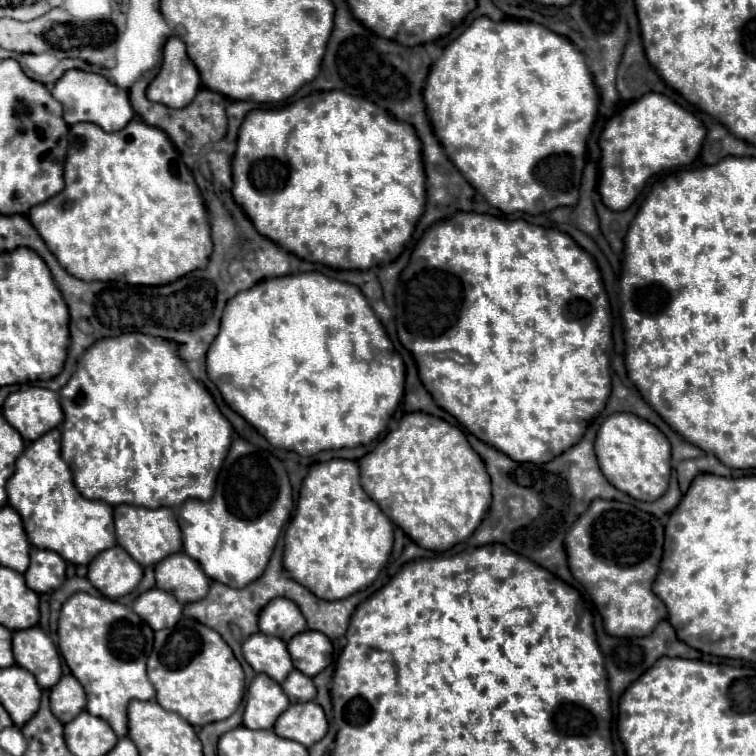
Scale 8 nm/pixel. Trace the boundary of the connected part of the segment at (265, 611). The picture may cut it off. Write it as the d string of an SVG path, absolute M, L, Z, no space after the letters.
M274 598L258 614L258 628L266 636L288 642L294 634L306 630L306 620L294 602L286 598Z

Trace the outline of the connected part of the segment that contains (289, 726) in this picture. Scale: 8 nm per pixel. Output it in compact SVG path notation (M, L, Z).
M316 702L292 704L276 720L274 732L280 738L300 742L308 748L314 742L324 738L324 734L328 732L328 722L326 722L324 710Z

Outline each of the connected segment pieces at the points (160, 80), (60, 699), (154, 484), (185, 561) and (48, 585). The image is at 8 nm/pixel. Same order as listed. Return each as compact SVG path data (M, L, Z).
M170 36L164 44L162 66L156 78L148 84L148 100L164 106L180 108L192 102L200 88L200 76L196 66L186 54L186 46L180 38Z
M72 674L62 676L60 682L50 690L52 714L56 714L56 718L62 724L76 718L76 714L80 714L84 710L84 706L86 706L84 688L80 686L80 682L76 682L76 678Z
M122 334L118 338L104 338L100 342L94 342L78 360L76 372L68 380L68 384L60 390L60 406L64 410L64 424L62 424L62 460L70 466L74 474L74 486L84 498L90 500L102 500L106 504L130 504L130 506L142 506L142 508L160 508L160 506L180 506L188 498L198 500L210 500L214 494L214 484L218 470L228 454L230 440L232 440L232 426L230 422L220 414L218 406L214 404L210 392L194 380L194 376L188 372L186 364L178 358L176 348L160 338L144 336L144 334Z
M176 552L156 564L156 588L170 592L180 604L206 596L210 580L184 552Z
M30 548L30 566L24 572L26 586L36 592L50 592L60 588L66 578L66 562L52 550Z

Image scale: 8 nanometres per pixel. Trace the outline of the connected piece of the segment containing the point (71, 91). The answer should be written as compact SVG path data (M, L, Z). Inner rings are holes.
M66 70L64 76L54 84L52 96L64 108L64 120L72 126L76 122L92 122L106 132L122 130L132 118L134 110L128 102L128 92L114 86L100 74L90 74L84 70Z

